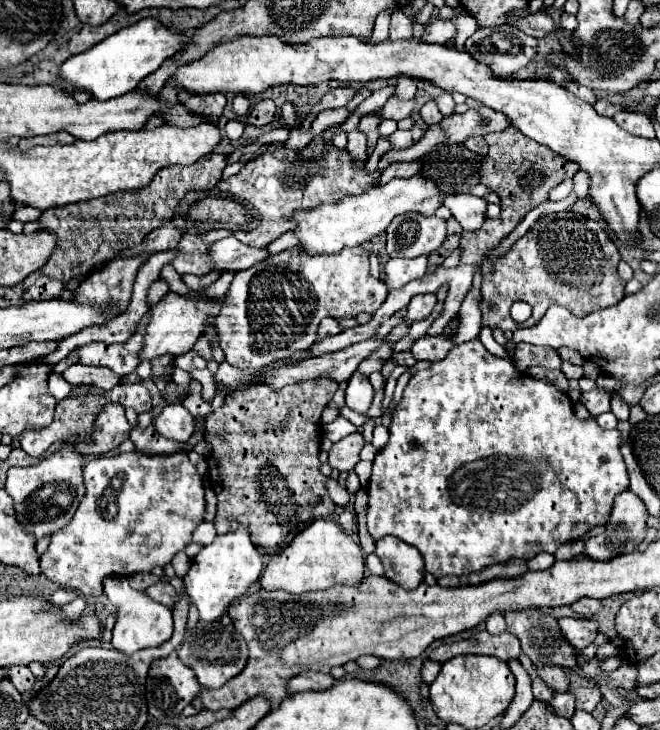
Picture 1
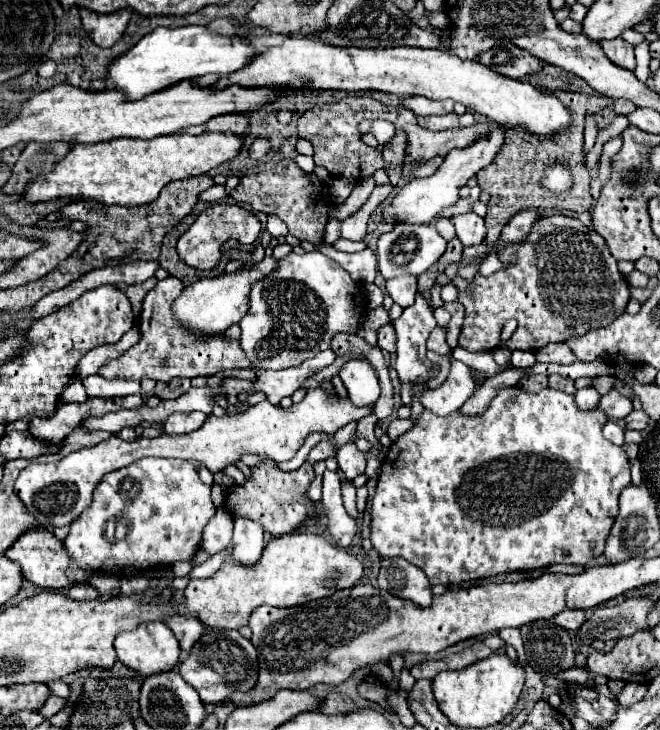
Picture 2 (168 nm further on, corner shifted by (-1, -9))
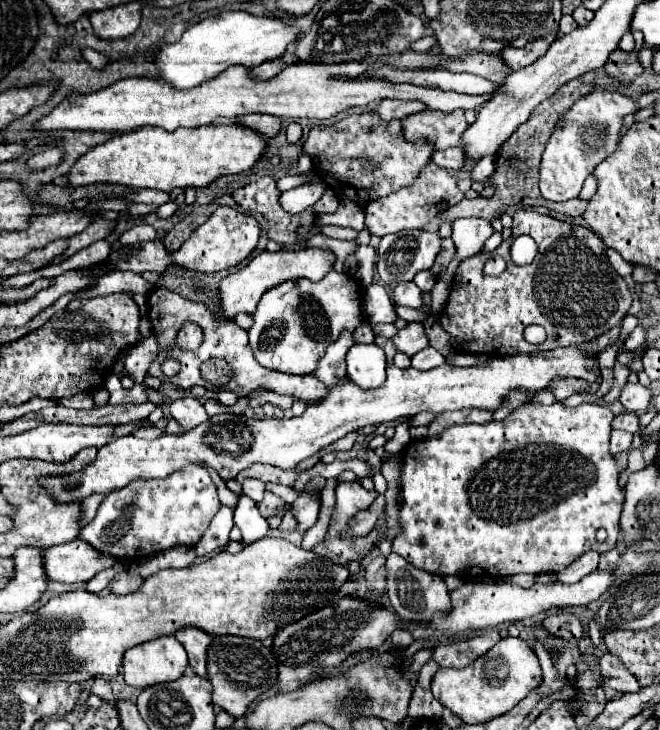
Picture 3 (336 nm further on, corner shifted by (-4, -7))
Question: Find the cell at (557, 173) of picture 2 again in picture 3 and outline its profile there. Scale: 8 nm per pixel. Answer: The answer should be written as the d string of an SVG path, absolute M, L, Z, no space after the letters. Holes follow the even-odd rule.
M595 88L591 94L577 100L567 112L563 112L563 116L559 118L559 126L553 130L543 152L539 182L541 194L553 202L577 198L585 178L603 158L607 158L617 149L623 120L635 110L637 106L629 96Z

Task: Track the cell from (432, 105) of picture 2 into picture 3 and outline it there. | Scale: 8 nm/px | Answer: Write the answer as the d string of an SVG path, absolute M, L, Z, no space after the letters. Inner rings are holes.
M381 100L373 112L379 114L383 120L393 120L393 118L403 118L403 116L409 116L409 114L415 114L419 110L425 110L427 106L425 104L419 104L415 100Z

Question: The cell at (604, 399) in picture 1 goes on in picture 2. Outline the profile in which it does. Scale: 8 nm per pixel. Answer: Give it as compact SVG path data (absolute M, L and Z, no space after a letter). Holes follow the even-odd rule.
M610 390L606 396L600 398L598 410L602 410L612 420L622 420L632 412L632 402L624 396L620 396L616 390Z

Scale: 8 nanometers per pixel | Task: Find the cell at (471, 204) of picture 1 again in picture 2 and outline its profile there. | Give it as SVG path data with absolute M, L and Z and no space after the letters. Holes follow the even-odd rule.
M474 212L458 214L452 218L455 232L464 247L481 244L486 235L485 222Z

